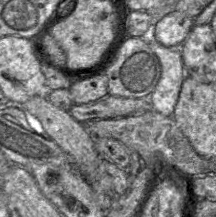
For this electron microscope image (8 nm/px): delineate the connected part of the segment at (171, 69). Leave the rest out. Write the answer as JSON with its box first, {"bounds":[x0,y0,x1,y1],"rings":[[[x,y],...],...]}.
{"bounds":[142,35,186,117],"rings":[[[150,35],[142,38],[146,38],[161,65],[159,81],[148,97],[150,108],[164,116],[172,117],[186,76],[180,48],[166,47]]]}

